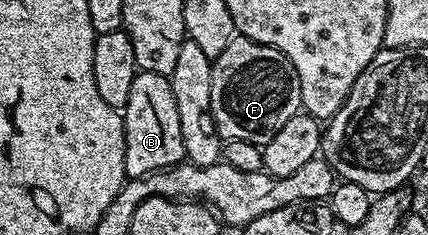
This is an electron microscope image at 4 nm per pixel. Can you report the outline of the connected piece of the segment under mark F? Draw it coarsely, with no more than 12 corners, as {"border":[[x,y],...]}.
{"border":[[238,35],[213,61],[225,141],[263,147],[300,109],[295,67]]}

